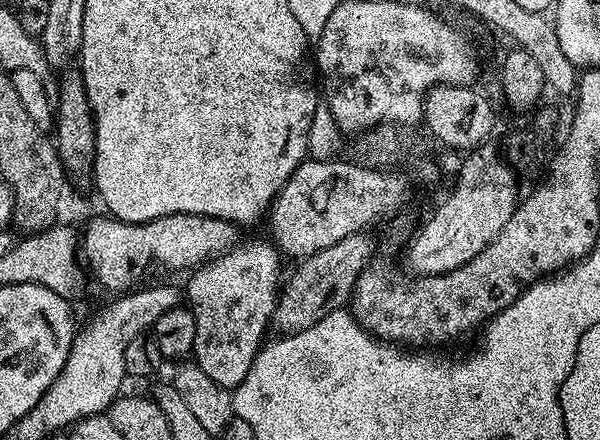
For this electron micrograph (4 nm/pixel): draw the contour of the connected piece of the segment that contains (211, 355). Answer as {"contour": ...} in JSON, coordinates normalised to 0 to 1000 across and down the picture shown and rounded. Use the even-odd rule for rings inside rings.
{"contour":[[[423,545],[405,564],[392,559],[375,575],[373,586],[358,586],[322,611],[318,627],[323,630],[307,645],[308,680],[327,723],[322,825],[328,827],[333,841],[340,841],[340,850],[347,850],[347,859],[353,859],[353,868],[360,868],[368,882],[387,886],[400,877],[400,868],[407,868],[407,850],[413,850],[432,791],[440,782],[437,761],[442,759],[443,745],[452,743],[452,718],[467,666],[463,616],[468,614],[472,593],[455,552],[438,545]]]}

